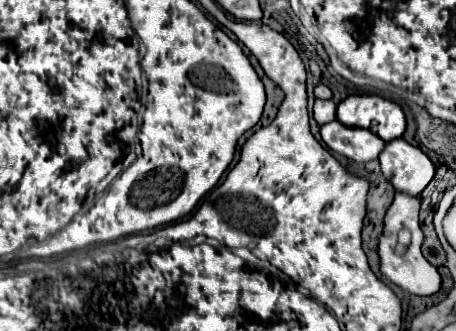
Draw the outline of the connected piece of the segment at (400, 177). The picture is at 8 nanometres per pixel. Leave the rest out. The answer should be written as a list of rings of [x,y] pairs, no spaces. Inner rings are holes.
[[[402,138],[386,142],[386,148],[378,160],[386,180],[398,192],[410,196],[418,196],[434,178],[434,164],[430,158]]]

